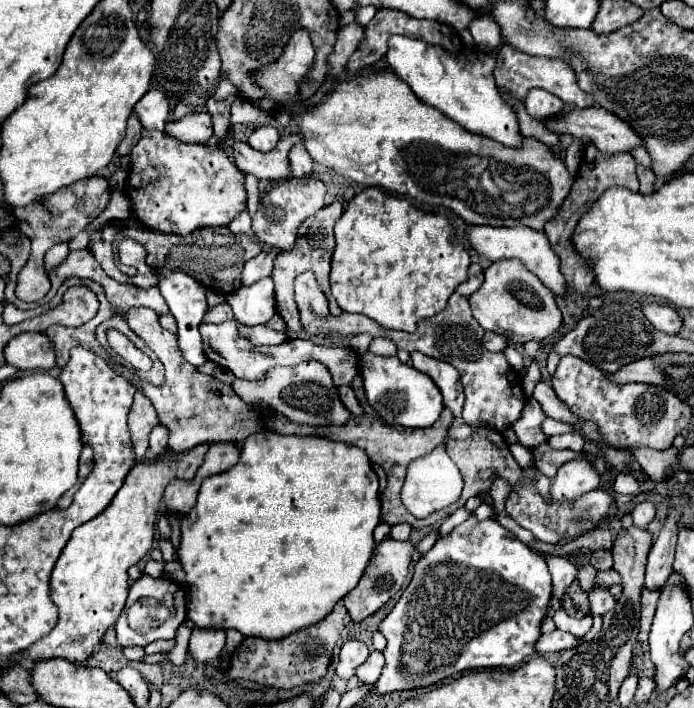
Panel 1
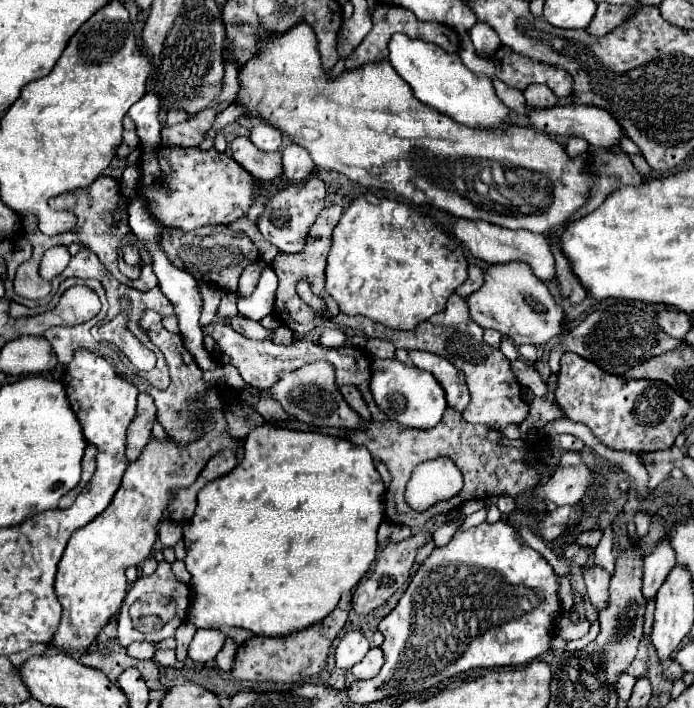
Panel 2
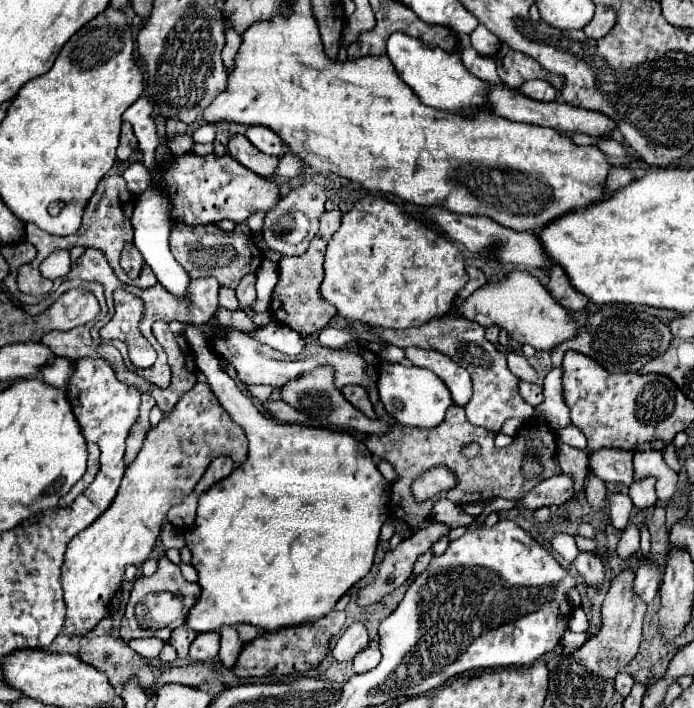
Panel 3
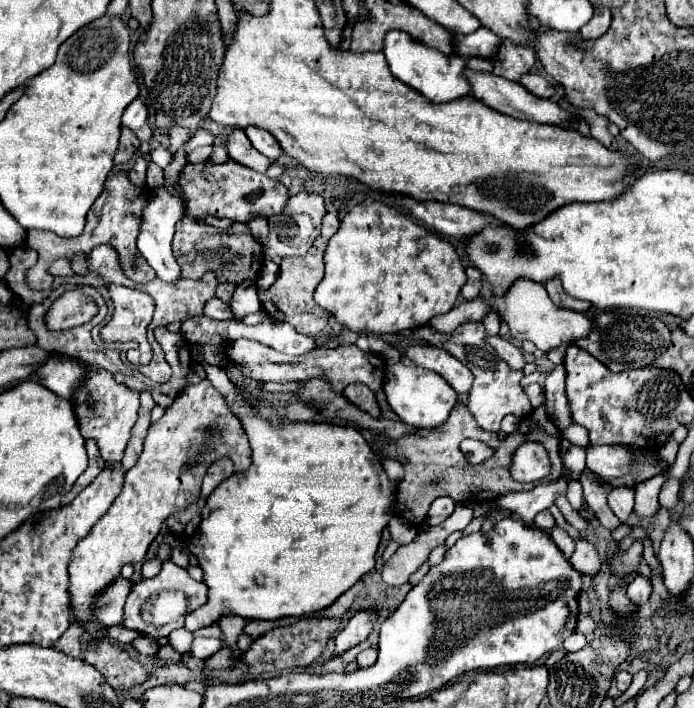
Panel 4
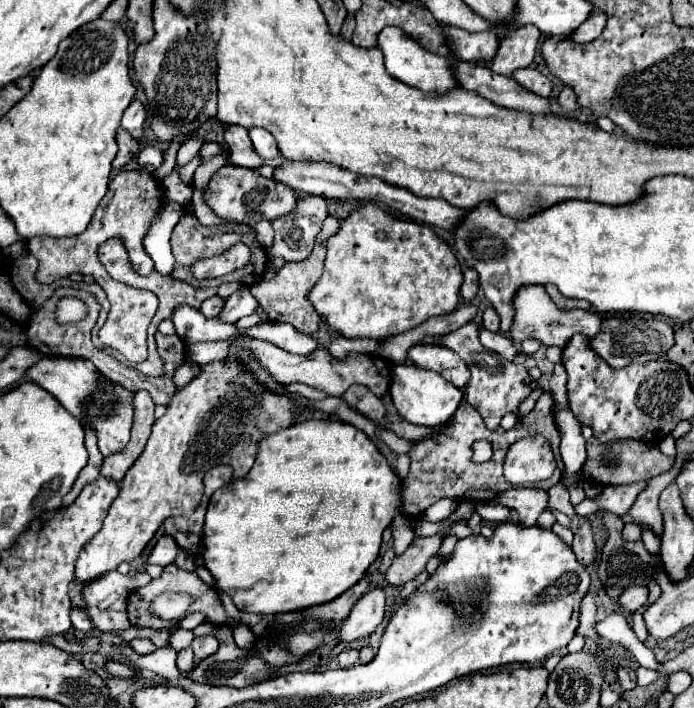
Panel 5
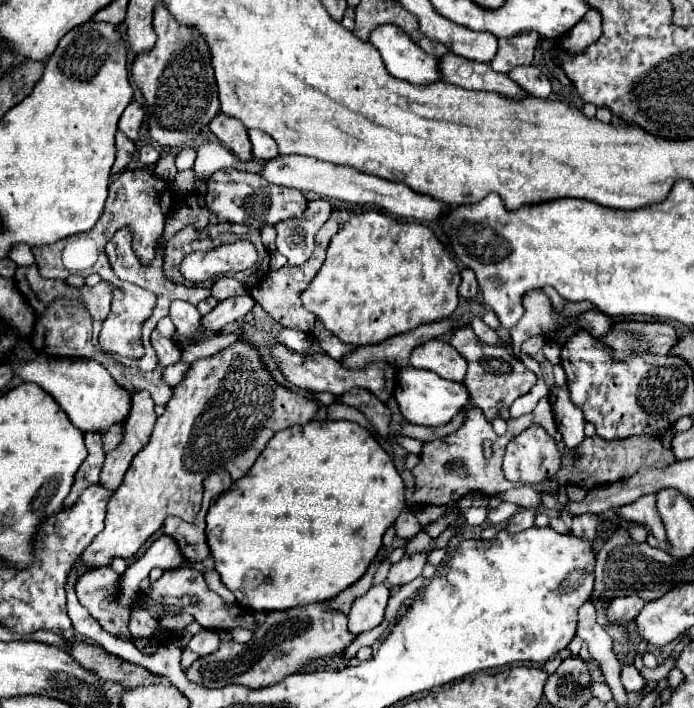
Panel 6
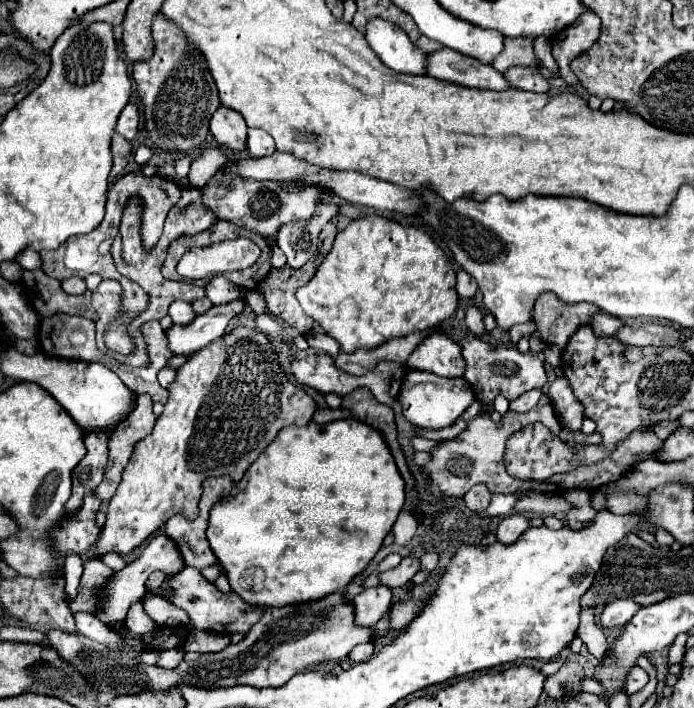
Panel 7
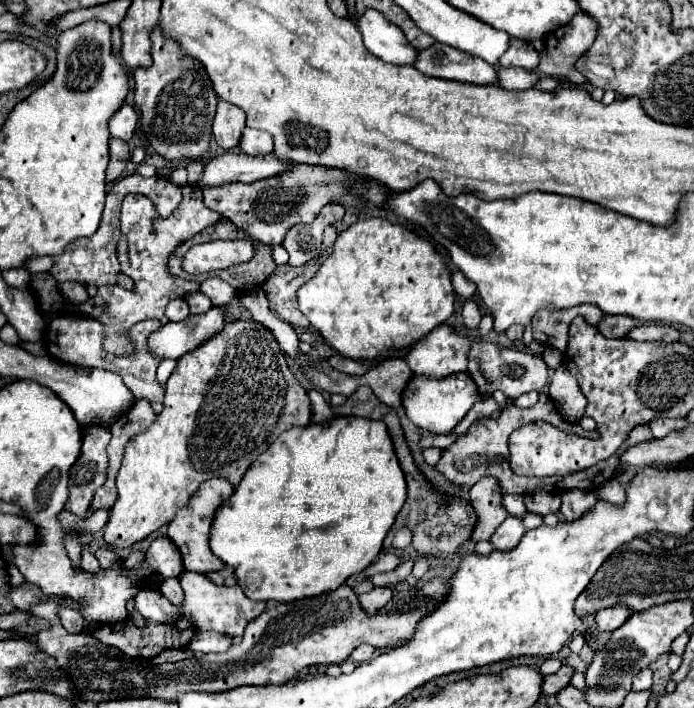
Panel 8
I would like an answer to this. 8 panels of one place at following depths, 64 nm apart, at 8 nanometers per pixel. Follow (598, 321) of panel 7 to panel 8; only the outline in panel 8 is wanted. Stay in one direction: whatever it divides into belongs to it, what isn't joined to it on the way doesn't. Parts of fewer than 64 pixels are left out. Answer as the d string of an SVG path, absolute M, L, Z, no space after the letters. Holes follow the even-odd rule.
M604 316L604 324L598 324L598 330L606 338L626 338L636 324L638 322L632 316Z

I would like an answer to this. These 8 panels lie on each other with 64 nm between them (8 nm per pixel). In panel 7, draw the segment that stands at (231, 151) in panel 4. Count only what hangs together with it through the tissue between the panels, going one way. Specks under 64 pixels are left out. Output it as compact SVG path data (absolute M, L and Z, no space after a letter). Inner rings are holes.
M220 106L210 120L210 132L214 140L228 150L244 150L246 130L248 126L244 122L244 116L226 106Z

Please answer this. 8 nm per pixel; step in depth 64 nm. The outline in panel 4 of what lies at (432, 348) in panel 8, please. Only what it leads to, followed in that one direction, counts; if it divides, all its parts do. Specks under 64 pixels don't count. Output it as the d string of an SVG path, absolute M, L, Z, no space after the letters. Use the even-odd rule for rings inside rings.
M410 346L406 354L416 366L422 366L426 370L440 374L458 394L466 394L468 388L472 386L472 372L442 348Z

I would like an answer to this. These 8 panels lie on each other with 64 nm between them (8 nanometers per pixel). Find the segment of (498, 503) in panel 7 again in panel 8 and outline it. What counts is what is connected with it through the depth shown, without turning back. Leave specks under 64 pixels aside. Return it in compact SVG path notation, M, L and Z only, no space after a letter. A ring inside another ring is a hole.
M506 494L503 496L504 507L512 516L522 517L526 512L523 496L516 494Z

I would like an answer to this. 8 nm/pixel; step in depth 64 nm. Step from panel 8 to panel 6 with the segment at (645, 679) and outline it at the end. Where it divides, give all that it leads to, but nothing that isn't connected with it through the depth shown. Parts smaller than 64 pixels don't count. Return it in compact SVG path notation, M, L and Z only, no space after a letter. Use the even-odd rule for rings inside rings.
M622 666L622 684L626 692L640 692L646 682L636 666Z

